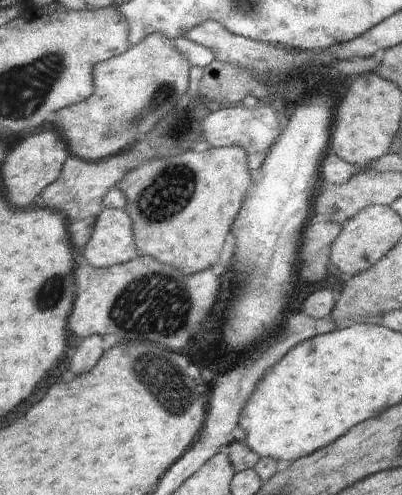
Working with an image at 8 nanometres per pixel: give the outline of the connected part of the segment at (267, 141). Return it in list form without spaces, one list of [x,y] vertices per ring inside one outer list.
[[[264,101],[256,107],[248,108],[242,105],[229,105],[213,108],[211,113],[203,119],[201,129],[201,140],[207,141],[207,145],[214,148],[229,146],[242,147],[248,155],[248,168],[259,169],[269,153],[271,146],[280,138],[282,134],[282,123],[277,119],[277,113],[273,111],[271,103],[269,107]]]

